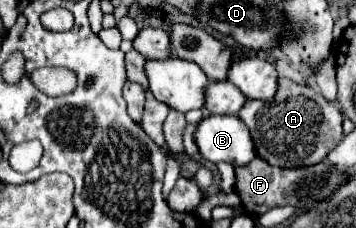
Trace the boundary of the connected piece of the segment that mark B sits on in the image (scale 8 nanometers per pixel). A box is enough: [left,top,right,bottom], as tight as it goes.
[195,117,255,165]

